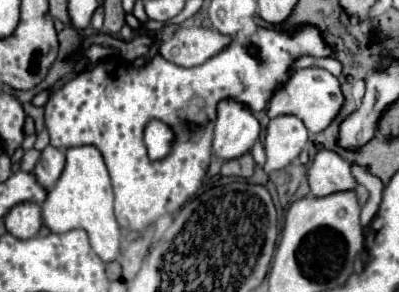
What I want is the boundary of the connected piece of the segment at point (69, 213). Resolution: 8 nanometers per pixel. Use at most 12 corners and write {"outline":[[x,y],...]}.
{"outline":[[95,146],[69,148],[41,204],[55,234],[83,228],[105,264],[121,256],[113,188]]}

